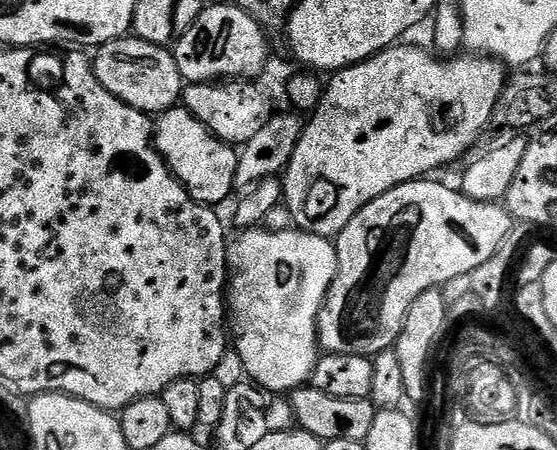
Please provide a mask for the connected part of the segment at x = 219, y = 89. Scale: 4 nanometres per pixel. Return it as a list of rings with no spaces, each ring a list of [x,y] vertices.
[[[251,79],[191,83],[184,88],[181,105],[214,137],[220,137],[232,147],[242,147],[249,139],[253,139],[253,135],[257,135],[257,131],[261,131],[269,116],[267,97],[255,84]]]

